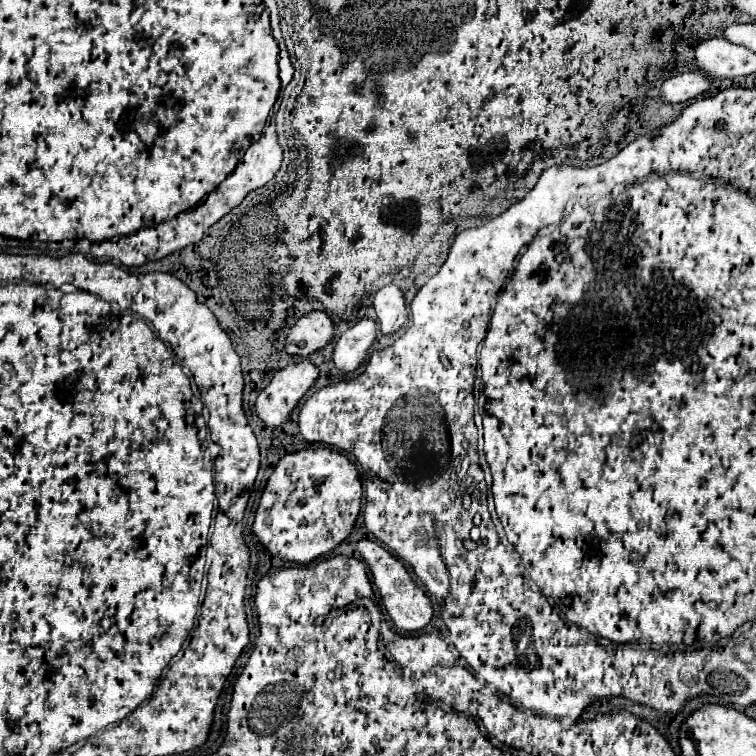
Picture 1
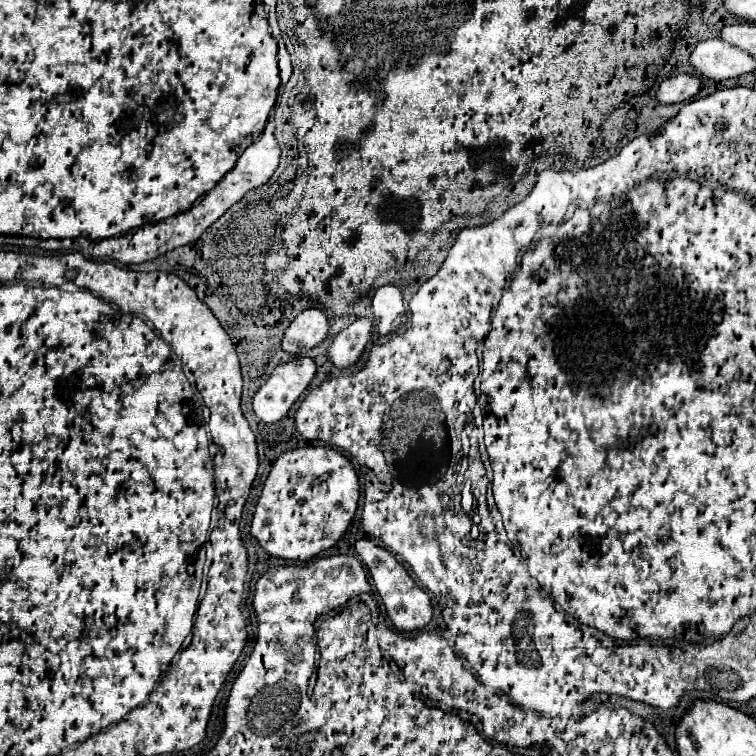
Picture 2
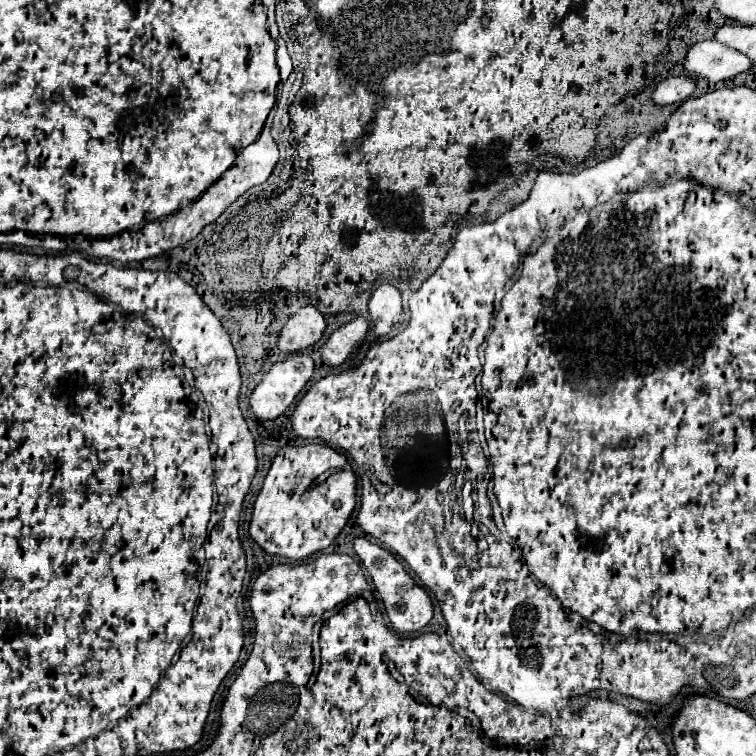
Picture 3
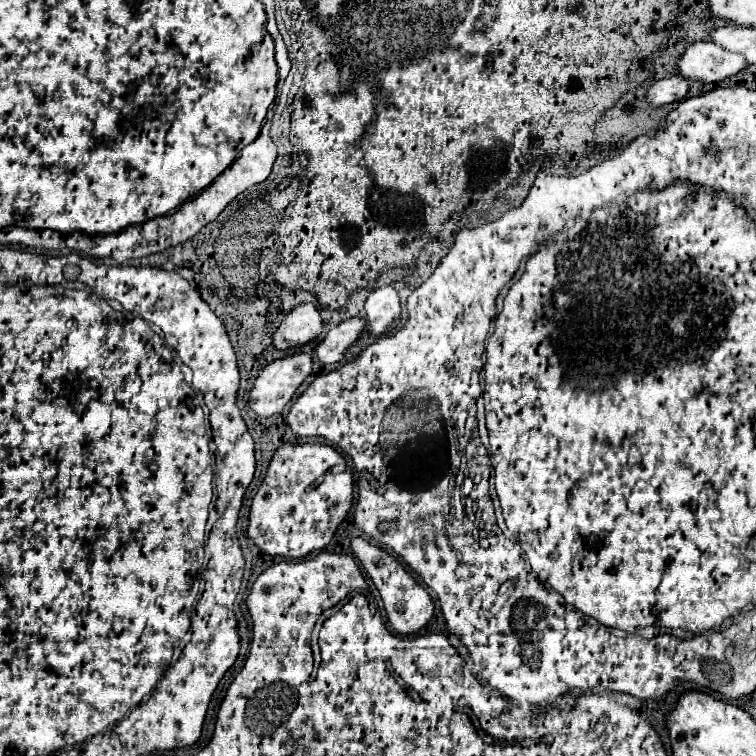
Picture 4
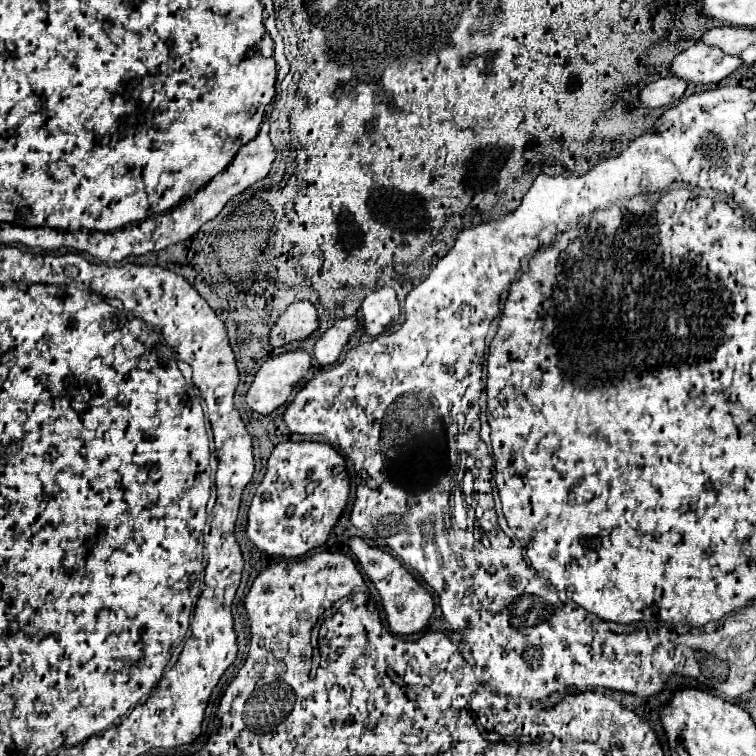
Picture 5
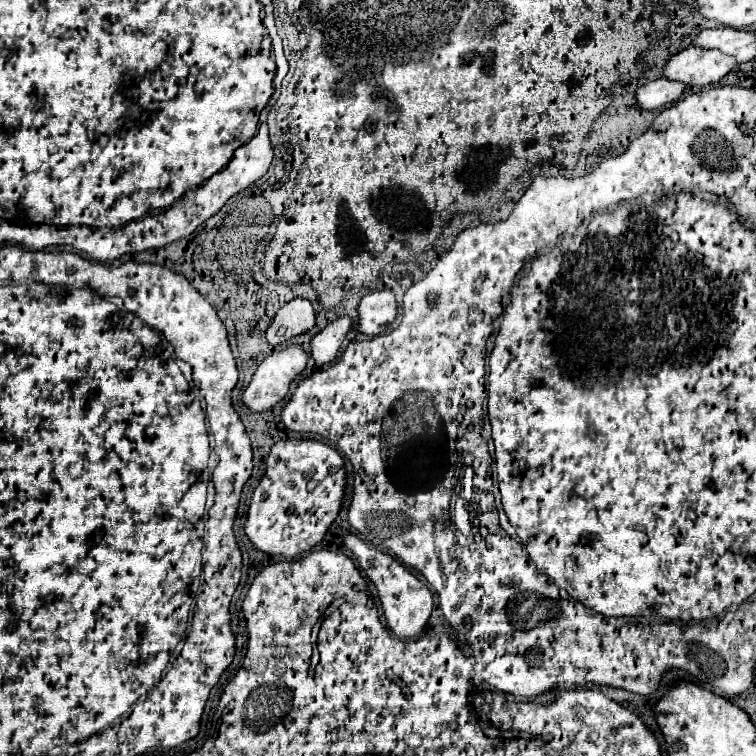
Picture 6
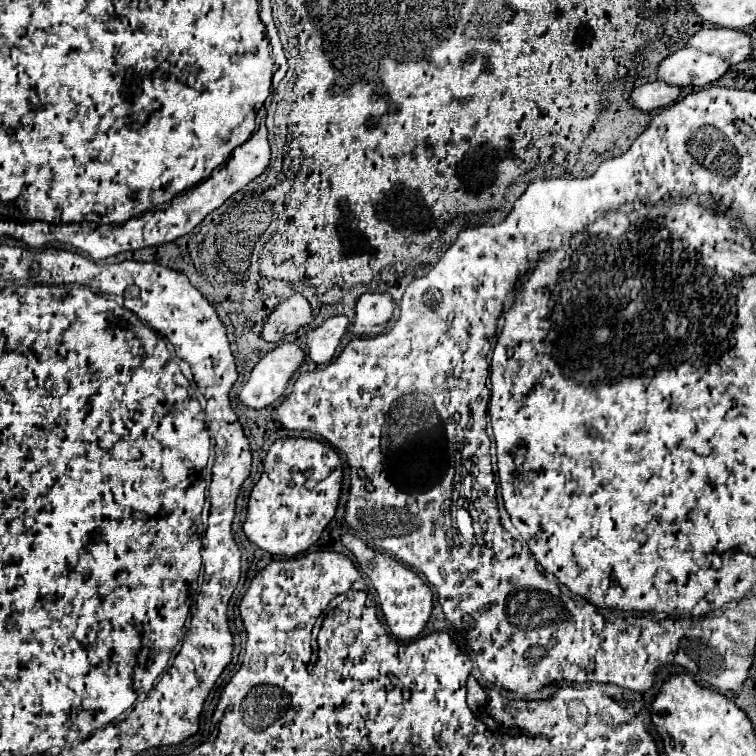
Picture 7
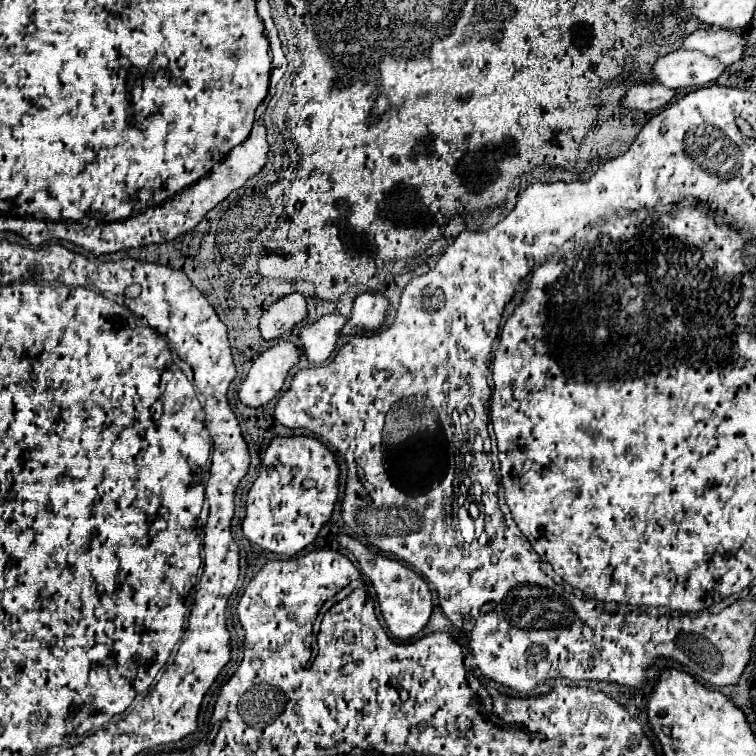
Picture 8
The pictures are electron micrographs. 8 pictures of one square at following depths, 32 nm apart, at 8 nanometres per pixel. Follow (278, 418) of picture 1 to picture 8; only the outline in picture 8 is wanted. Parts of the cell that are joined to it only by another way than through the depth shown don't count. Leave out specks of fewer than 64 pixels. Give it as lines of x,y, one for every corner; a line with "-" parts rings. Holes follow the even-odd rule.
278,338
274,346
252,362
246,380
238,388
238,398
246,406
262,406
272,400
284,386
288,370
298,362
298,354
296,344

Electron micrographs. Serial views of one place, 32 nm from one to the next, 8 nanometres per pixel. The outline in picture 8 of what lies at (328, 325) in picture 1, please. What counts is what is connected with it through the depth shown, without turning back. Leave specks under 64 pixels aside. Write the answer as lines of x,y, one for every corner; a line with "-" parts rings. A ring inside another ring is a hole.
300,292
282,296
270,304
260,316
260,334
266,340
284,336
292,326
304,322
306,318
306,300

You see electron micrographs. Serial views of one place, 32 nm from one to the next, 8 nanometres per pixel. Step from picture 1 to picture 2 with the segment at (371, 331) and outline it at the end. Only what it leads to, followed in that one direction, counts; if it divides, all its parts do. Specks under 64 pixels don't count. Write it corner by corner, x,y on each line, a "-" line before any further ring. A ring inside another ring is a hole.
356,318
348,328
338,332
326,348
326,358
336,368
352,366
372,338
374,324
370,318

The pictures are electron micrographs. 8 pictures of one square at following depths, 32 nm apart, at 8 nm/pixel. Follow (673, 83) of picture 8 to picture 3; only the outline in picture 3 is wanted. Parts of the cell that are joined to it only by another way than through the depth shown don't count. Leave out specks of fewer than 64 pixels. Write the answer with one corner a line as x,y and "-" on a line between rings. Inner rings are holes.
706,40
706,42
696,42
684,62
684,76
690,76
694,80
708,80
708,82
720,82
720,80
728,80
734,78
740,72
746,72
752,66
752,62
732,50
732,48
724,48
724,44
716,42
716,40

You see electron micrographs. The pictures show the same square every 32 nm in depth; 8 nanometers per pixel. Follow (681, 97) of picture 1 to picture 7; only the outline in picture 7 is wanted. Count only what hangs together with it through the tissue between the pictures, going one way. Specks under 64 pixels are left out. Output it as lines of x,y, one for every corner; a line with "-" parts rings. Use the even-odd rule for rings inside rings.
656,80
656,82
648,82
644,86
636,86
630,92
630,100
628,102
638,110
652,112
652,110
666,108
678,96
680,96
680,88
678,86
668,86
668,84
660,82
660,80

